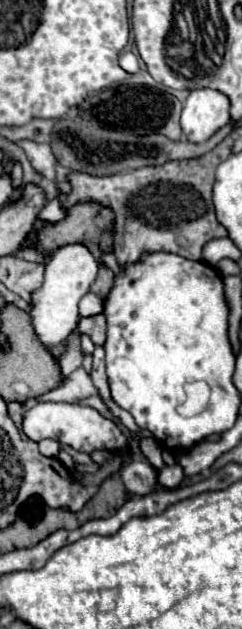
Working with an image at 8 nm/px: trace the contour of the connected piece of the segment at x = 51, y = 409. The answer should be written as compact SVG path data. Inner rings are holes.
M41 402L33 406L23 420L21 430L35 442L43 438L53 438L65 446L71 446L73 450L79 452L93 452L93 450L109 450L109 452L119 452L127 448L127 436L121 432L121 428L99 414L95 408L89 408L85 404L55 404L55 402Z

